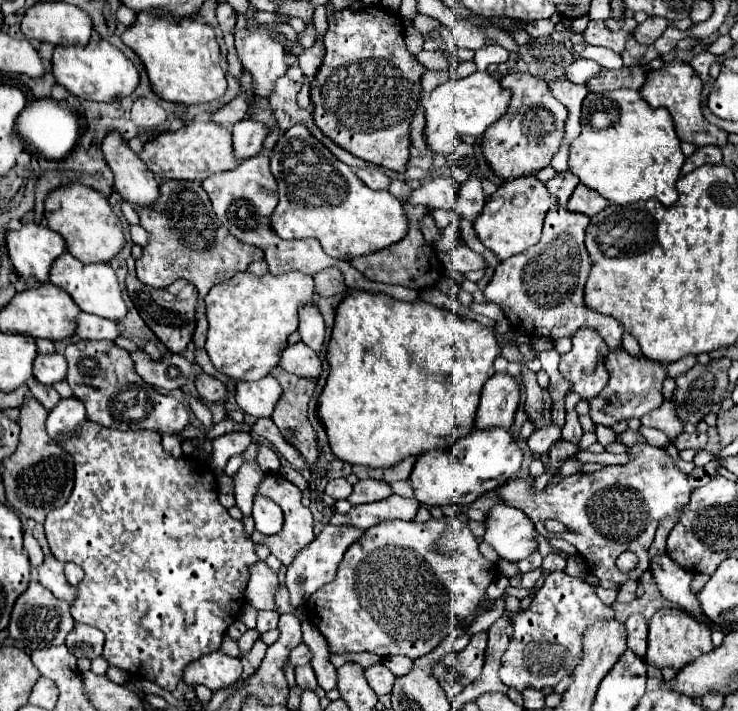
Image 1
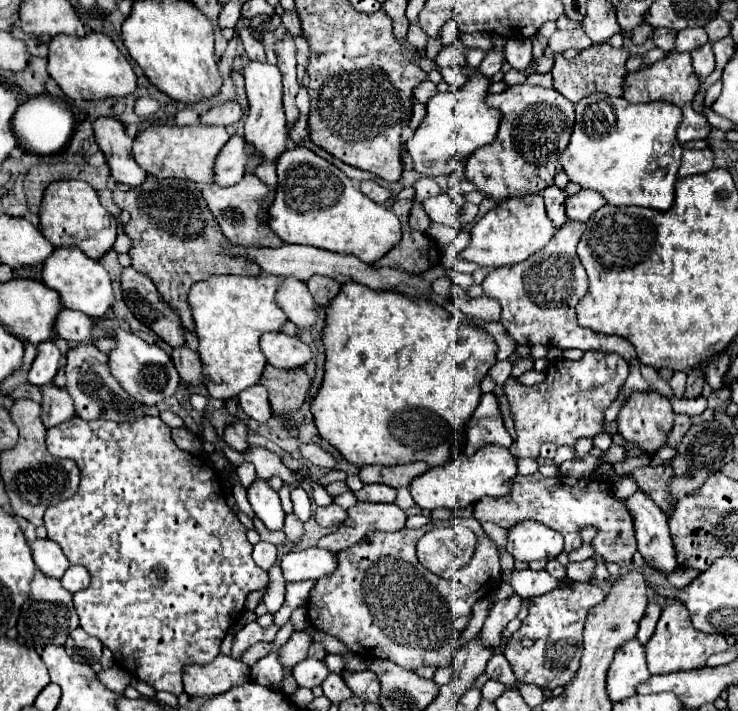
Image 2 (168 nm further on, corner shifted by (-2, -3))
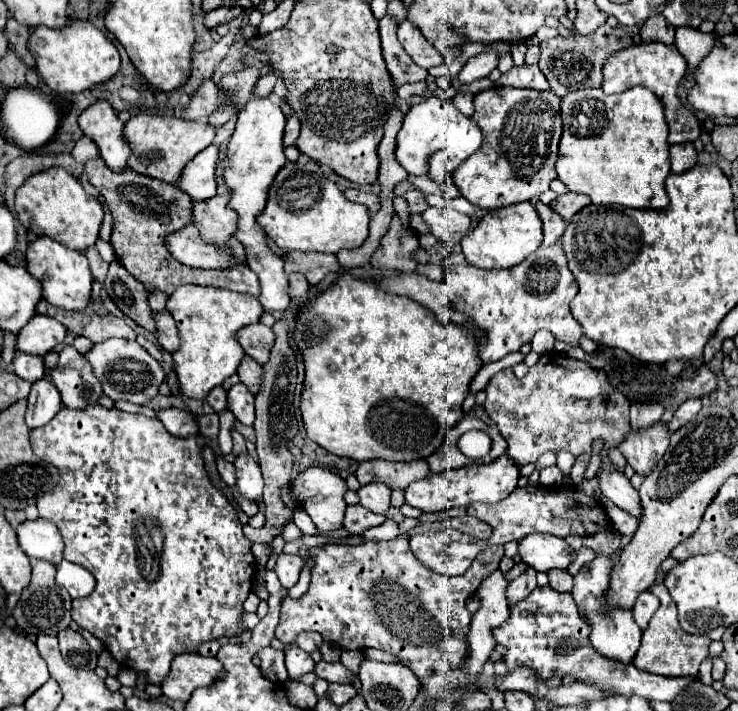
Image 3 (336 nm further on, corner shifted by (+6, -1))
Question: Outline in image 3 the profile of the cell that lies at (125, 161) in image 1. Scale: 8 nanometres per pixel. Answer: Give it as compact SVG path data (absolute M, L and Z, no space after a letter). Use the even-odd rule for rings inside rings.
M98 100L90 104L78 118L78 124L86 136L90 136L98 150L100 158L112 170L124 170L126 158L130 154L130 146L122 134L122 122L118 114L106 100Z

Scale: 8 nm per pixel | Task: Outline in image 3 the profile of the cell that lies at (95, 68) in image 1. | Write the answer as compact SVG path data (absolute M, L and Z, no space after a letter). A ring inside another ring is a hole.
M68 20L62 28L38 26L28 38L28 48L36 62L36 72L54 92L82 92L94 84L110 80L120 68L116 46L90 22Z

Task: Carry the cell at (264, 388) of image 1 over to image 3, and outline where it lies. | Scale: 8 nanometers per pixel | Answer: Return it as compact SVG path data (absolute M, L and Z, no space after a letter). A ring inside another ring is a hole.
M234 384L228 390L228 410L236 416L238 422L252 426L254 424L254 394L244 384Z

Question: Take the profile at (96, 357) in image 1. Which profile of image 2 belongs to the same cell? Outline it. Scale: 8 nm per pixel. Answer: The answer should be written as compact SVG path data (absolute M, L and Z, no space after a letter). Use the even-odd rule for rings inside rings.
M78 344L70 348L66 356L66 386L70 384L70 396L76 406L76 416L84 420L114 420L114 422L134 422L146 416L146 406L136 402L120 382L110 374L108 354L98 350L94 344Z

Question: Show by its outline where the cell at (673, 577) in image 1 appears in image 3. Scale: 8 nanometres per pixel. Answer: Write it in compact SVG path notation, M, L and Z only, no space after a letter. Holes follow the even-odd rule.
M546 354L540 356L540 360L528 370L528 374L518 380L512 374L512 368L500 370L498 374L494 374L486 386L486 414L490 416L490 420L496 424L498 432L506 438L508 442L508 450L506 454L518 464L524 466L528 462L536 462L544 452L554 452L558 454L560 450L566 450L570 454L574 454L576 458L582 454L592 454L592 442L594 440L604 440L604 448L600 450L600 470L596 474L598 482L600 482L600 490L602 494L612 500L618 508L626 510L632 516L640 516L640 498L638 498L638 490L632 488L630 480L616 470L616 466L612 464L612 460L608 458L608 452L612 448L616 448L630 432L630 418L628 418L628 410L630 410L630 402L616 390L612 390L612 386L608 386L608 382L604 382L604 372L594 370L590 364L574 360L574 358L566 358L560 354Z

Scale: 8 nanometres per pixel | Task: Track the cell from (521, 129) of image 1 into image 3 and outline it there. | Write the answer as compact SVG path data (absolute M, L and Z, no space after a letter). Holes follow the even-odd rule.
M492 86L474 96L472 120L480 126L484 142L452 174L458 192L482 210L496 210L534 200L556 178L558 140L562 134L560 98L556 94Z

